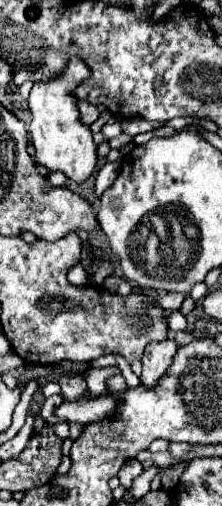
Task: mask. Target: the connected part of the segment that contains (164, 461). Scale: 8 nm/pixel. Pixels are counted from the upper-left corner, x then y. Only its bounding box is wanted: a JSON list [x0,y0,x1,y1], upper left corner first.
[137,450,175,470]

